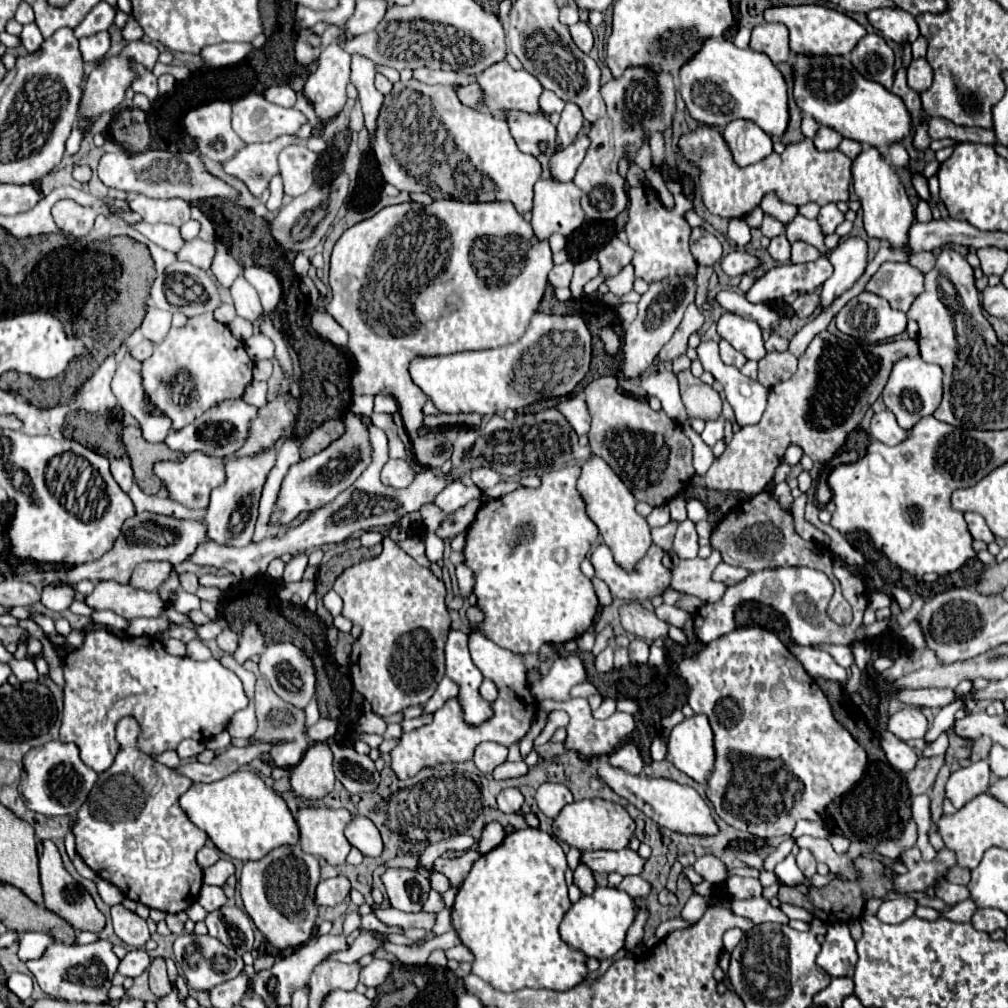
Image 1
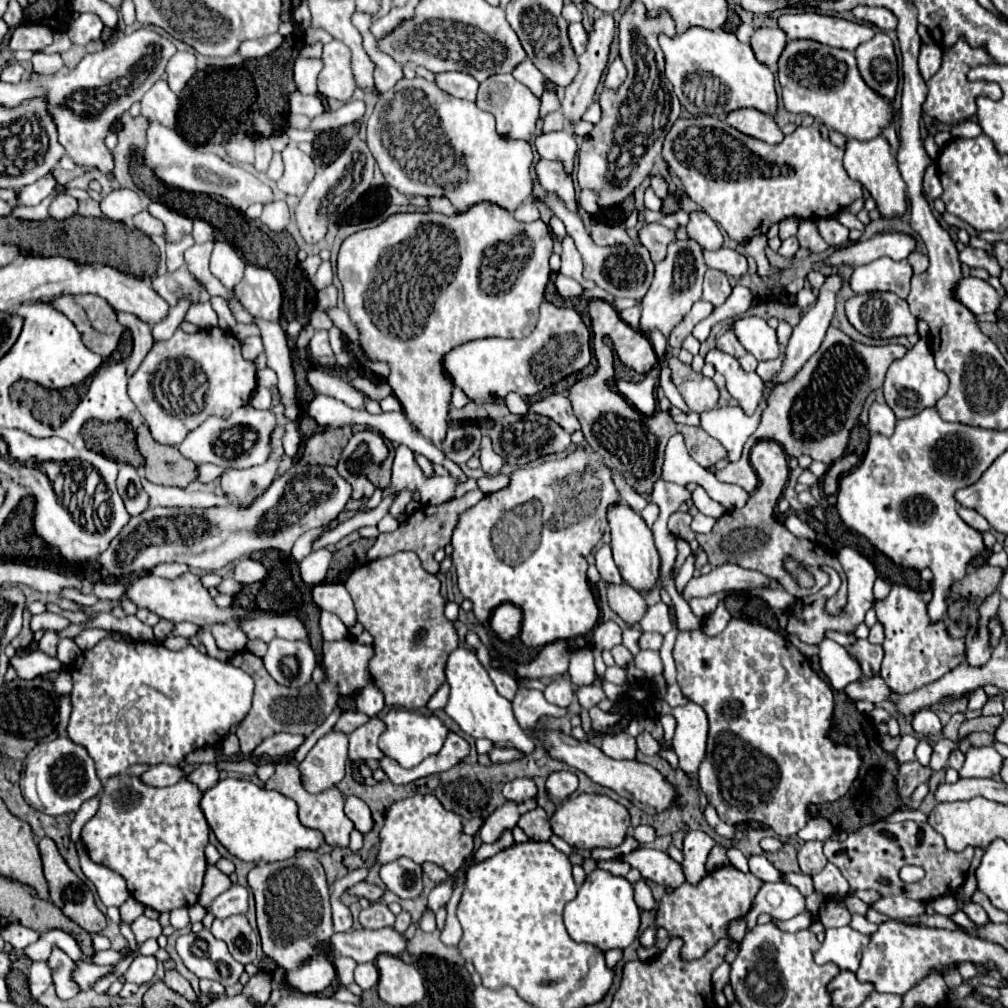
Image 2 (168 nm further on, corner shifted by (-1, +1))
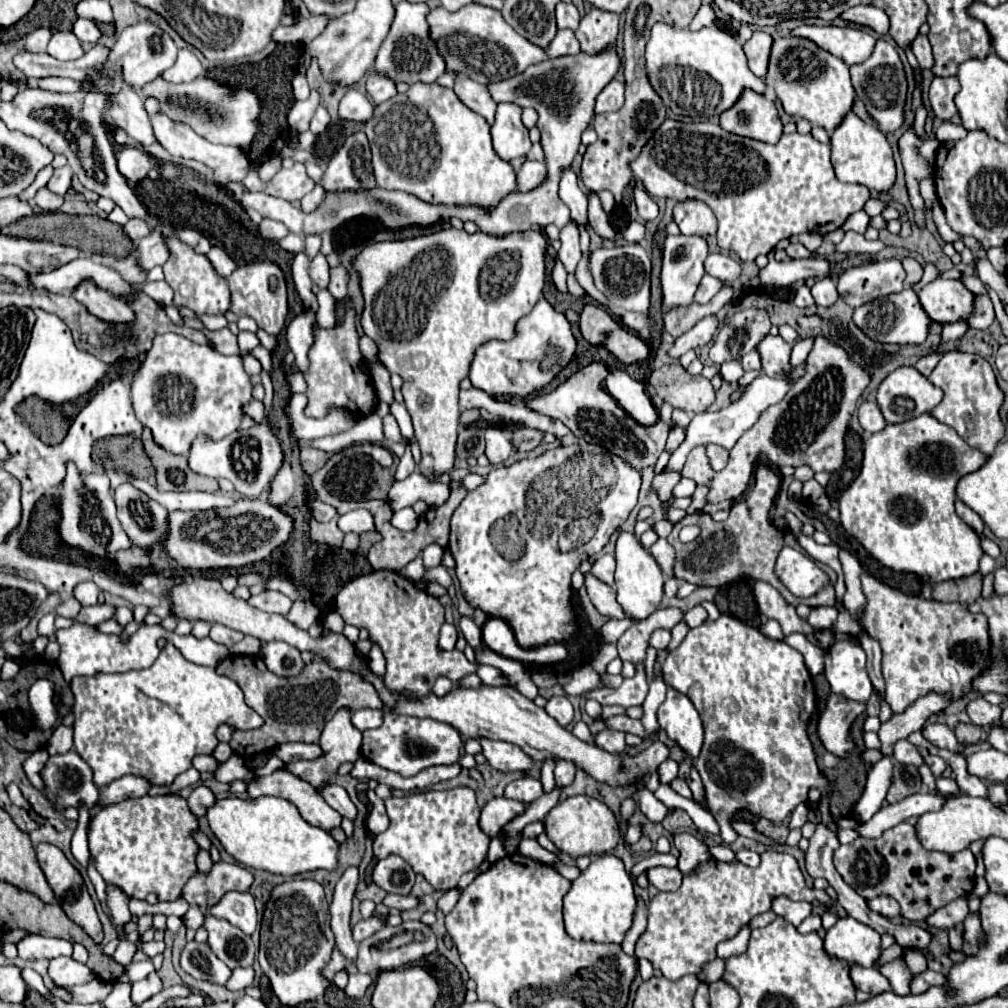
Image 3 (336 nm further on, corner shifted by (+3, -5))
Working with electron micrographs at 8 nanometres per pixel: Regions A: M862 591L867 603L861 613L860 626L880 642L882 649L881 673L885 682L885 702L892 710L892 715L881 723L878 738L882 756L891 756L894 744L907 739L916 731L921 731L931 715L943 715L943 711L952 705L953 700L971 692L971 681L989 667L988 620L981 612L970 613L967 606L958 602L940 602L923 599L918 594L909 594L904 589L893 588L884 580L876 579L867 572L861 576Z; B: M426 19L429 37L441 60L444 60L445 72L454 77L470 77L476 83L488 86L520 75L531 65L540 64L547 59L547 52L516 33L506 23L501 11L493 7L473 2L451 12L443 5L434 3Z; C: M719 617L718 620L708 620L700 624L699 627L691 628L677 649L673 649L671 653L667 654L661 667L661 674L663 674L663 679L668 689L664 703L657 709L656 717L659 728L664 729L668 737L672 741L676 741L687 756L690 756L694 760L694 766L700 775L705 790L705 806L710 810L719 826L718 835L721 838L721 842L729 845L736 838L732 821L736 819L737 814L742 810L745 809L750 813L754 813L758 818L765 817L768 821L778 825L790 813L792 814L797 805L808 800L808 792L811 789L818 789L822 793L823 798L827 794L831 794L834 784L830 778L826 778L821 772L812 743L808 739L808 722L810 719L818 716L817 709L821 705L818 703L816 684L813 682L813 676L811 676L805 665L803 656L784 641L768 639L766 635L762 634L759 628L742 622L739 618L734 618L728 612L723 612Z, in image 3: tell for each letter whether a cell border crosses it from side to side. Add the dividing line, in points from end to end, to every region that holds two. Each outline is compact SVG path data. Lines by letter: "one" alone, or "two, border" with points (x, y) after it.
A: two, border (952, 700), (943, 692), (931, 691), (920, 696), (901, 712), (893, 712)
B: one
C: two, border (668, 686), (681, 692), (691, 702), (701, 719), (704, 736), (694, 761)

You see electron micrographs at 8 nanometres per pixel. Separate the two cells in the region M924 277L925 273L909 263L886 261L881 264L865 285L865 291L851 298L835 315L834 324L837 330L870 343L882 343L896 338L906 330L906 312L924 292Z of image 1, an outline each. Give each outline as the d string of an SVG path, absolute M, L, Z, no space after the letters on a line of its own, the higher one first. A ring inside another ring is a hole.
M886 261L868 280L865 291L884 298L891 308L906 313L924 292L925 273L909 263Z
M861 292L855 298L851 298L839 313L835 315L834 324L837 330L848 334L859 341L870 343L882 343L882 341L892 340L897 335L902 334L907 327L908 317L901 310L891 308L891 305L872 292Z

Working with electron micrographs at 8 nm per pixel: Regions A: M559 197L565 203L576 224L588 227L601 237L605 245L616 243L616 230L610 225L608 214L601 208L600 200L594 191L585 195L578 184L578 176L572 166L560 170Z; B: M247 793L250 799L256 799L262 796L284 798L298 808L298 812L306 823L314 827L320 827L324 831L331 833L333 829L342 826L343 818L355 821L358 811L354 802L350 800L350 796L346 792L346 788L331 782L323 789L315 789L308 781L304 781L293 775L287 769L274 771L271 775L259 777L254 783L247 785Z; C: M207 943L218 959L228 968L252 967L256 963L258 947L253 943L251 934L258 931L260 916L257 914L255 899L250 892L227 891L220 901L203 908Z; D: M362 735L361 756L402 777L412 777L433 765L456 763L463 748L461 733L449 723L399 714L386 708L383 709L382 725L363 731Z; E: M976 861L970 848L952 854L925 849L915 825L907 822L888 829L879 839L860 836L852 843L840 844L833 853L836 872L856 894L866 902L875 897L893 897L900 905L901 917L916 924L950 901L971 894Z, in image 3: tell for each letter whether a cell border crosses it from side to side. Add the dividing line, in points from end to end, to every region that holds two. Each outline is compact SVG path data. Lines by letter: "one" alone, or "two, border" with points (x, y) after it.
A: two, border (587, 196), (586, 218), (588, 226)
B: two, border (319, 790), (321, 796), (342, 818)
C: two, border (205, 918), (207, 916), (223, 918), (250, 935)
D: one
E: one

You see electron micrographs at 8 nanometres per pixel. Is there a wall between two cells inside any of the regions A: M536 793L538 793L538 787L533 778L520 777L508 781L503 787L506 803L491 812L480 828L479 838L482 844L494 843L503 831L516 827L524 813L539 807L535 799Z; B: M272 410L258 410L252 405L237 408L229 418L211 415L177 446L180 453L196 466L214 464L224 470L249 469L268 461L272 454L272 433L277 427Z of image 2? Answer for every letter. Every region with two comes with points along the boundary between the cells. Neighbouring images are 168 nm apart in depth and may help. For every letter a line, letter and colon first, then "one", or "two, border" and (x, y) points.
A: two, border (534, 798), (528, 798), (519, 802), (506, 800)
B: one

